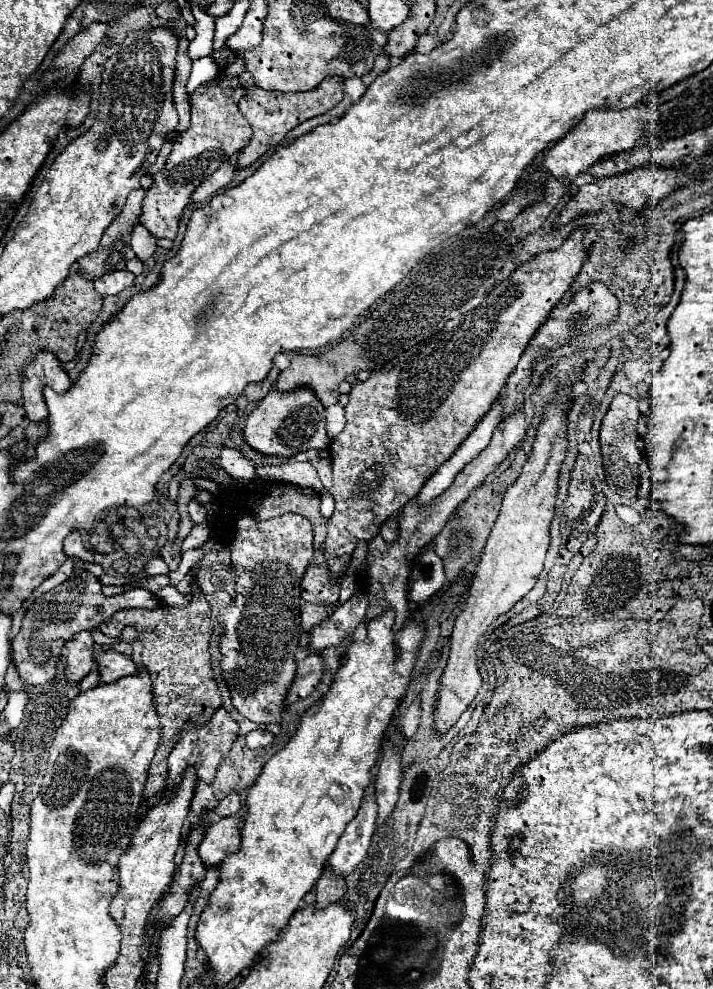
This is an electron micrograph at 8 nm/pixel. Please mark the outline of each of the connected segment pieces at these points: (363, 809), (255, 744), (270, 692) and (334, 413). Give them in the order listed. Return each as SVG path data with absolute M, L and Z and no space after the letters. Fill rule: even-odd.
M366 794L356 818L346 826L344 834L338 840L336 850L328 860L338 876L348 876L348 872L352 872L366 856L376 828L376 818L378 818L376 794Z
M252 730L246 736L246 744L250 748L264 748L264 746L270 746L272 742L274 742L274 734L268 730Z
M286 512L282 516L256 522L252 516L240 516L236 522L236 538L230 548L230 558L236 574L234 606L220 610L218 622L224 626L220 642L222 672L232 692L236 710L258 724L282 724L288 690L296 676L296 650L300 646L300 580L312 560L314 528L306 516Z
M332 404L328 406L326 410L326 416L328 416L328 436L330 438L336 438L340 434L340 430L344 430L344 424L346 424L346 410L342 404Z

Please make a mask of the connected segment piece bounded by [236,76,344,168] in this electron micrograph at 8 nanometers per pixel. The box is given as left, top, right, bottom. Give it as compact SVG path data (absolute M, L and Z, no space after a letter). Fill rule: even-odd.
M328 76L324 80L324 84L320 84L320 88L314 88L310 92L266 92L262 88L250 88L246 90L246 94L242 96L242 100L238 102L240 112L244 114L244 118L248 120L248 124L252 126L252 140L250 144L238 154L236 158L236 166L238 168L246 168L252 162L256 162L262 154L266 154L268 150L280 146L280 142L286 138L286 134L296 128L298 124L302 124L304 120L324 114L330 108L334 108L344 96L344 78L340 76Z

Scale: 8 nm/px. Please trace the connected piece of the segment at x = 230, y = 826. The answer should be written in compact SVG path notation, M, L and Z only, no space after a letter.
M234 814L234 816L226 816L220 818L218 822L210 824L204 832L204 840L198 848L200 858L204 860L204 864L212 864L218 866L228 854L236 852L240 848L240 830L238 824L244 818Z

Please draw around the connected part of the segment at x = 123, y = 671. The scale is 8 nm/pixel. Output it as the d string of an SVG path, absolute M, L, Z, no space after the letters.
M114 650L102 652L96 658L96 664L98 664L98 670L100 670L100 680L102 682L116 682L124 676L138 674L138 668L134 666L134 662L128 656L118 654Z

